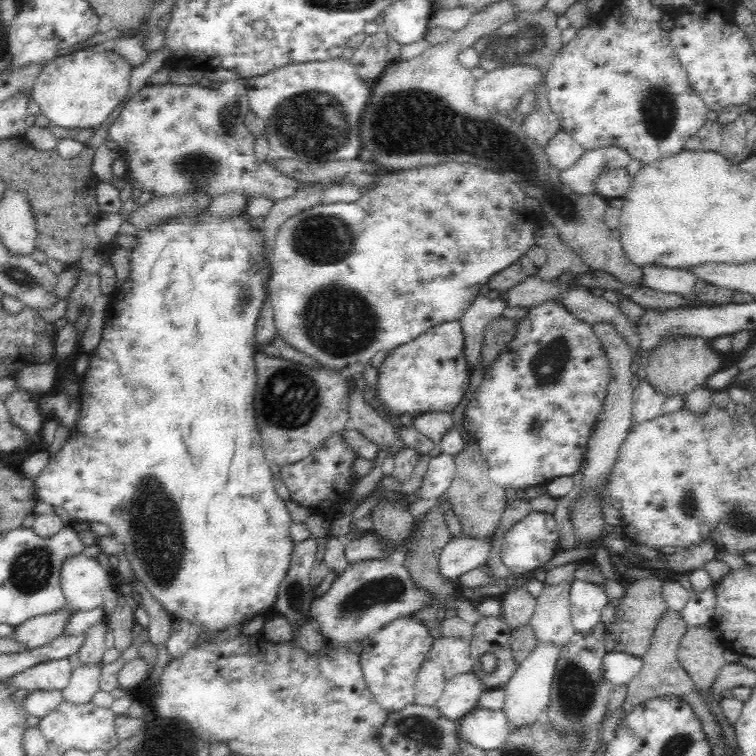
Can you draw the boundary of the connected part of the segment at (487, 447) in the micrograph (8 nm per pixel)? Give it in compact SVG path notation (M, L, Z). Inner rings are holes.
M552 300L552 302L544 302L540 306L530 308L529 315L516 320L516 323L518 323L518 335L516 339L504 353L500 354L500 358L494 362L494 366L488 370L488 374L484 375L480 386L470 399L464 413L465 429L469 434L472 434L472 437L476 437L482 456L489 464L490 473L488 476L494 485L504 490L523 490L536 485L544 485L558 476L571 476L582 468L588 440L592 436L592 430L594 430L596 420L603 409L608 390L608 382L612 378L612 367L610 366L610 361L608 361L608 355L606 354L606 350L603 349L602 342L594 335L591 324L576 318L557 302L553 302Z

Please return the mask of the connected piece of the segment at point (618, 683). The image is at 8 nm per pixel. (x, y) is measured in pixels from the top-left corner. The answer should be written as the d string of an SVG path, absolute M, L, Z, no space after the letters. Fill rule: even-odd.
M607 652L602 660L604 681L612 684L612 687L627 687L638 677L642 666L642 658L624 652Z

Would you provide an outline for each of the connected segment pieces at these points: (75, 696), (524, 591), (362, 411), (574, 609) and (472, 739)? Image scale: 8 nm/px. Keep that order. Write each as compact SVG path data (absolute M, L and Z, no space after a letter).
M80 663L74 666L68 686L61 692L64 699L73 704L86 704L99 690L100 673L103 663Z
M527 587L504 592L501 601L501 616L511 630L528 626L536 608L536 599Z
M350 386L350 420L346 424L347 429L358 430L364 438L371 440L374 444L390 447L392 456L404 445L398 439L395 428L391 423L385 421L378 411L364 401L363 394L356 386Z
M576 579L570 583L568 600L571 623L578 634L592 632L601 623L602 610L609 604L602 586Z
M482 708L472 710L458 722L459 733L464 742L484 752L500 748L512 728L503 711Z

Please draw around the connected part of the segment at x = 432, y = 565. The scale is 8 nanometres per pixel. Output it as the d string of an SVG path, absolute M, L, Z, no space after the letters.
M441 503L434 508L430 508L426 514L418 519L420 528L418 528L418 532L416 532L416 536L414 536L414 540L412 540L412 546L410 546L410 550L406 552L406 557L403 562L403 565L410 573L413 585L416 588L425 590L425 592L431 596L431 601L427 605L412 612L411 617L415 618L420 624L423 624L432 637L437 637L441 634L438 622L438 612L443 608L442 602L444 602L448 596L452 596L456 590L456 583L442 575L442 573L440 573L440 565L438 565L441 549L456 537L445 525L443 519L445 508L446 506Z

